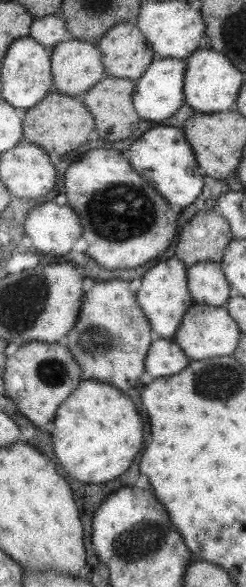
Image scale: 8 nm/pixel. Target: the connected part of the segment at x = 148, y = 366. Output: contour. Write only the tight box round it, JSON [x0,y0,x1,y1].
[144,338,190,378]

